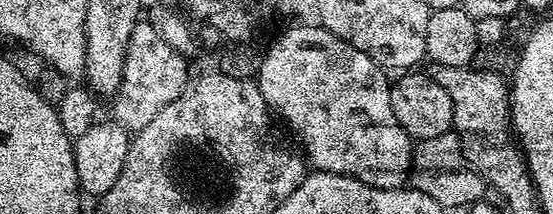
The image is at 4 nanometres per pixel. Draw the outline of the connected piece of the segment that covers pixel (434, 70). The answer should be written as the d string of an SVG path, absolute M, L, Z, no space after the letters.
M433 63L428 68L428 75L443 89L447 89L447 97L451 97L453 106L453 131L462 145L465 159L472 167L475 163L485 163L485 171L493 167L493 163L524 163L525 156L518 144L515 142L514 132L511 130L511 91L505 83L493 71L484 71L478 65L467 67L448 67Z

